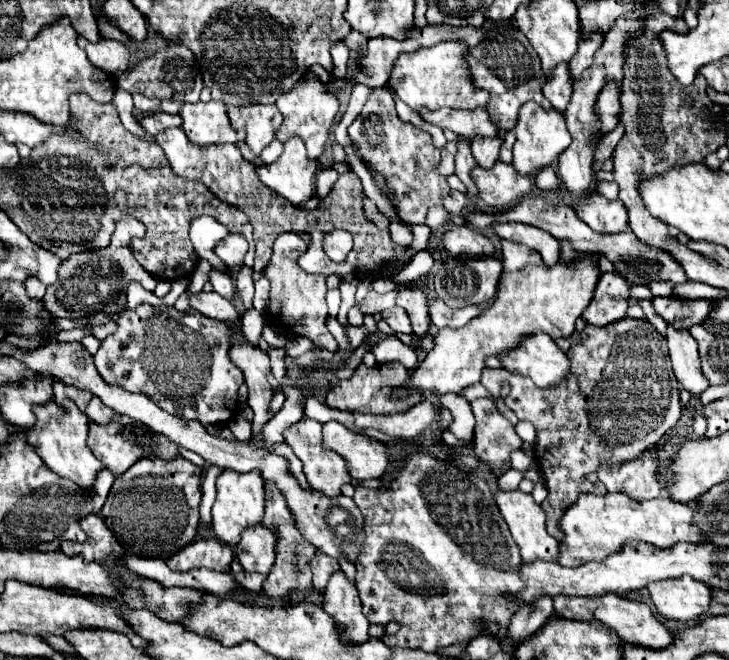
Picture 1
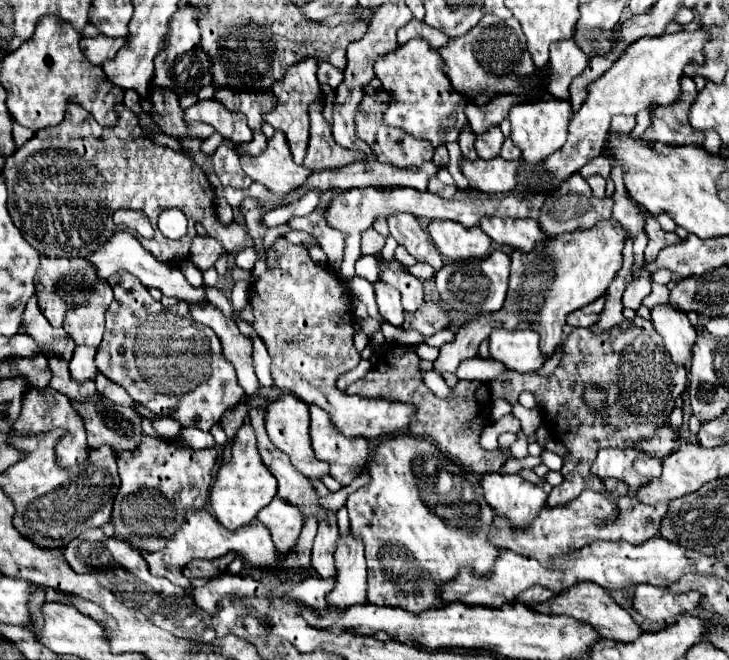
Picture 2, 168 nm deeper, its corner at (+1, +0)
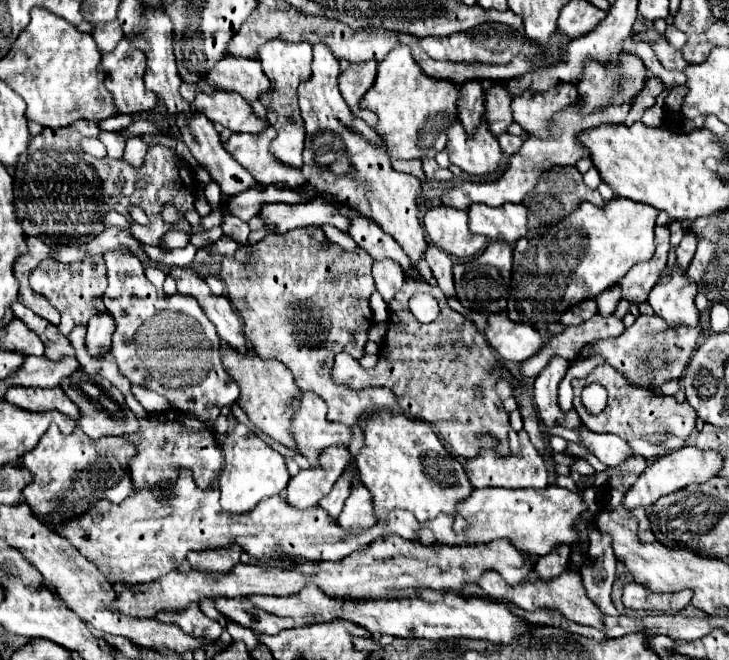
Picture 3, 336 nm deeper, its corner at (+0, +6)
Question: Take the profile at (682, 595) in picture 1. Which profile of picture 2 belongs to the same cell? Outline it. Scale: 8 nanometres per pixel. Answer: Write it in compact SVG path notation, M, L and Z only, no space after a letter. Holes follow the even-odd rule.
M637 584L633 596L633 608L641 612L641 616L655 622L669 622L679 618L681 614L697 608L701 600L699 592L683 592L673 594L667 588L657 588L651 584Z

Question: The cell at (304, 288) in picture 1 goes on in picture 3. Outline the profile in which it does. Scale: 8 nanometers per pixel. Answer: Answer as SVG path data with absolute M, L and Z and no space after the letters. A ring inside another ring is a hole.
M306 226L306 228L290 230L290 232L286 232L286 234L268 234L266 238L262 238L258 244L254 244L254 246L248 250L248 254L246 254L244 260L236 260L236 258L228 258L228 256L226 256L226 258L222 260L222 270L220 270L220 278L222 278L222 282L226 282L226 288L228 288L228 298L230 298L230 302L234 304L234 308L240 312L240 318L244 320L244 334L246 334L248 342L252 344L252 348L256 350L256 354L258 354L260 358L270 356L270 358L280 360L280 362L294 374L296 386L298 386L300 390L310 390L310 392L318 394L318 396L328 404L328 418L330 418L332 422L342 422L342 424L346 424L346 426L358 426L358 424L362 422L364 416L368 416L368 414L372 414L372 412L378 412L380 408L392 408L392 406L396 404L394 394L392 394L390 390L386 390L386 388L364 388L364 390L354 390L354 388L350 388L350 386L336 384L336 382L332 380L332 374L330 374L332 364L334 364L334 356L336 356L338 352L348 352L348 354L352 354L352 356L364 356L364 354L366 354L366 352L364 352L364 346L366 346L366 342L368 342L368 330L370 330L370 326L372 326L372 322L374 322L372 308L370 308L370 296L372 296L372 292L376 290L374 280L372 280L372 274L370 274L370 268L372 268L372 258L370 258L370 254L366 254L366 250L356 248L354 252L346 252L346 250L340 248L338 244L330 242L320 226L318 226L318 228L316 228L316 226Z

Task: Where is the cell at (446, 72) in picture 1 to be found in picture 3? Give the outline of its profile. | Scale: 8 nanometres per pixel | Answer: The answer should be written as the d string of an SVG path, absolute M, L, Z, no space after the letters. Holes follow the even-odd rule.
M396 46L382 62L378 62L374 86L360 100L360 108L376 114L378 124L374 130L390 158L434 158L446 146L446 130L458 120L458 90L460 86L454 82L424 76L410 54L410 48Z

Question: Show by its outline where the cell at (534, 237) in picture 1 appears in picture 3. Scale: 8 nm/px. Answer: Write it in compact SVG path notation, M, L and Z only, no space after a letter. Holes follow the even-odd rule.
M512 202L496 208L486 204L472 204L468 208L468 226L474 234L514 244L528 232L526 208L522 204L512 204Z

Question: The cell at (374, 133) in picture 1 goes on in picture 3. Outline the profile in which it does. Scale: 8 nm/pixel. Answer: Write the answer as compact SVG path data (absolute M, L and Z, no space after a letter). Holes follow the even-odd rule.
M362 62L362 64L350 64L338 76L338 86L340 86L342 96L346 98L346 104L352 108L352 112L356 116L360 116L362 120L366 120L366 124L370 124L370 126L376 124L374 114L364 112L364 110L358 110L358 108L360 108L362 94L366 94L366 90L374 82L374 76L376 76L374 70L376 70L376 64L374 62Z

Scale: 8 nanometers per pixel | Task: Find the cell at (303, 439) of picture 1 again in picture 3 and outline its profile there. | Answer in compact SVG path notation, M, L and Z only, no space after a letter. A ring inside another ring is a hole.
M226 342L220 344L220 354L222 354L222 364L226 366L228 374L234 380L238 380L238 388L240 388L238 404L246 410L250 422L254 426L258 426L262 432L266 432L268 436L272 436L274 440L278 440L280 444L294 450L294 440L290 436L290 422L292 422L294 410L298 406L300 390L296 388L290 370L286 370L286 366L282 366L282 362L272 360L272 358L262 360L250 352L238 354L230 346L226 346Z

